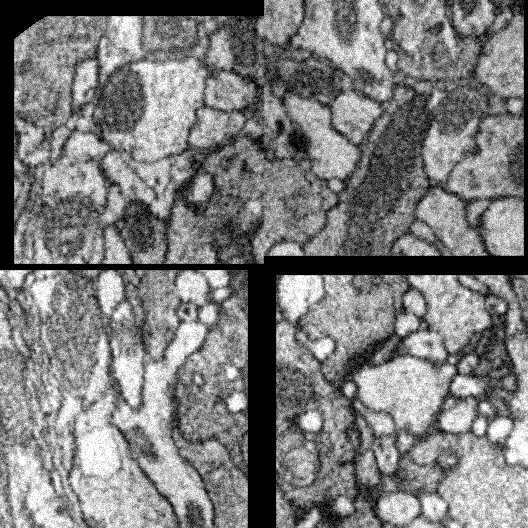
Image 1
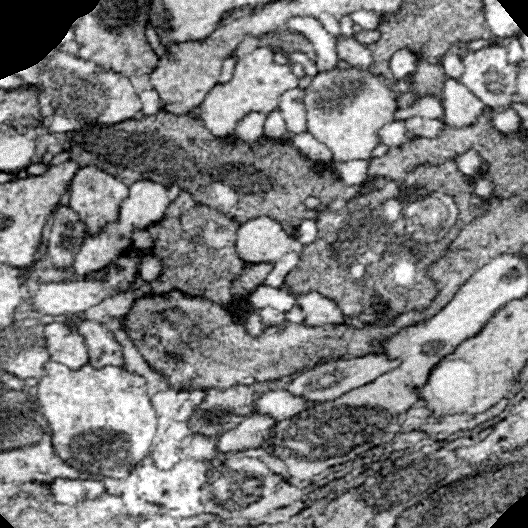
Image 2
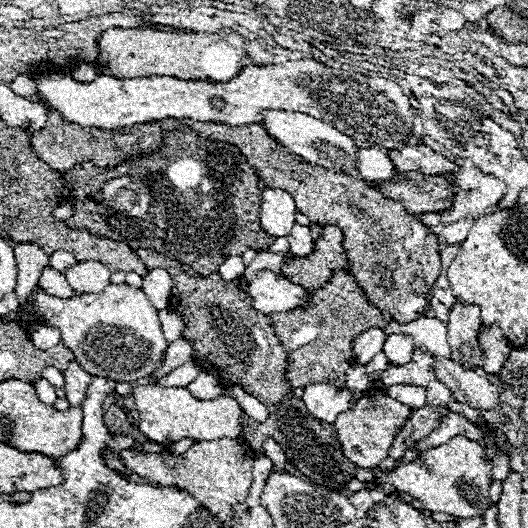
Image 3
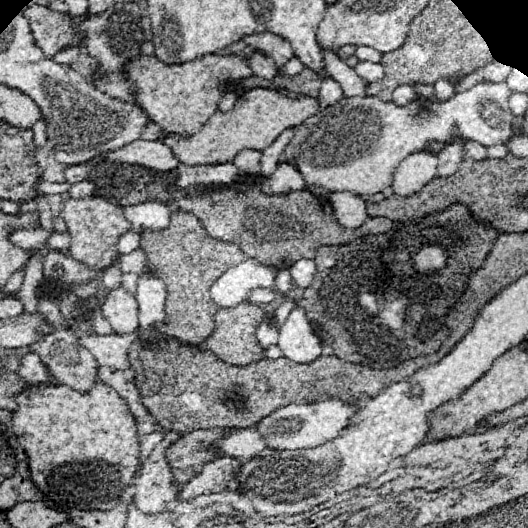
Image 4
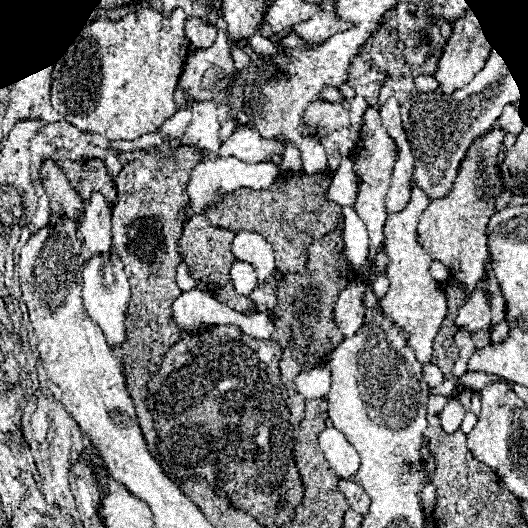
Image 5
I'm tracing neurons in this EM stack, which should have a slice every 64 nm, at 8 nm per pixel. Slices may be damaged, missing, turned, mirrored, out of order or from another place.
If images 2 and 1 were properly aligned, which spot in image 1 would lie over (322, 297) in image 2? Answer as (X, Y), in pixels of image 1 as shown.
(205, 333)

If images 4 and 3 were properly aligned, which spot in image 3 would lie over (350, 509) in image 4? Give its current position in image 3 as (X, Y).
(346, 52)

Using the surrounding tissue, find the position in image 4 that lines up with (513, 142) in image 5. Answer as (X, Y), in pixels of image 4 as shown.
(84, 47)

